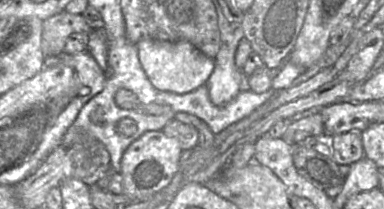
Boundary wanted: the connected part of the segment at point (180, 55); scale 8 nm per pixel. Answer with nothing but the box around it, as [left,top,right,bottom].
[137,39,215,93]

